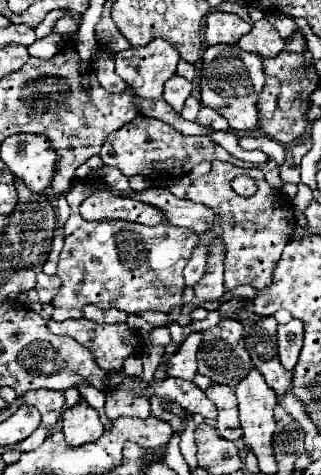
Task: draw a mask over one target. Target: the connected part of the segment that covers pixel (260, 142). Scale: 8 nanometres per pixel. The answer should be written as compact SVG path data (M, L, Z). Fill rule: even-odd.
M239 137L239 145L243 149L259 149L259 151L263 151L267 157L277 161L277 165L283 163L285 149L277 141L273 141L269 137Z

